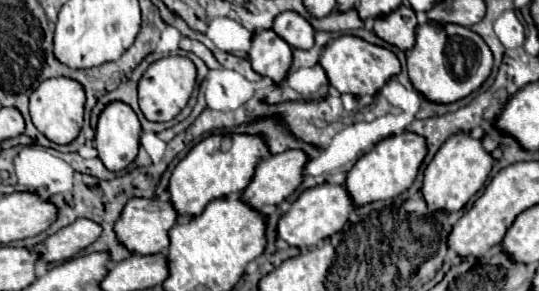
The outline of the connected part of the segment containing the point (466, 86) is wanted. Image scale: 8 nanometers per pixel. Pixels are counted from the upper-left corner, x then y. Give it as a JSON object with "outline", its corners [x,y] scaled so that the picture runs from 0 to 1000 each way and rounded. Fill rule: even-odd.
{"outline":[[[779,82],[772,151],[757,186],[757,268],[776,323],[809,357],[835,357],[865,337],[894,296],[913,241],[913,179],[872,96],[846,82]]]}

